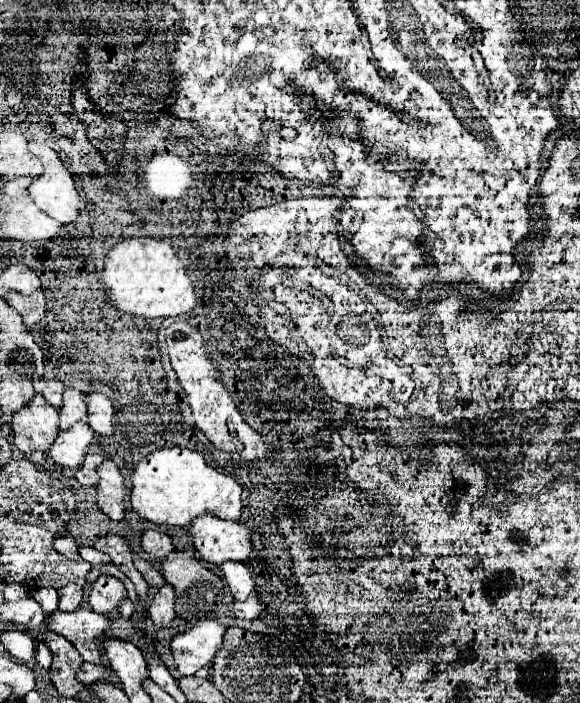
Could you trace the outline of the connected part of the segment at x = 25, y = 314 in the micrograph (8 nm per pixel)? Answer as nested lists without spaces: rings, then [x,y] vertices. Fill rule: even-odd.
[[[36,290],[30,296],[22,296],[22,294],[10,292],[8,304],[22,314],[24,324],[28,328],[38,324],[44,318],[44,312],[46,312],[46,296],[44,296],[42,290]]]

